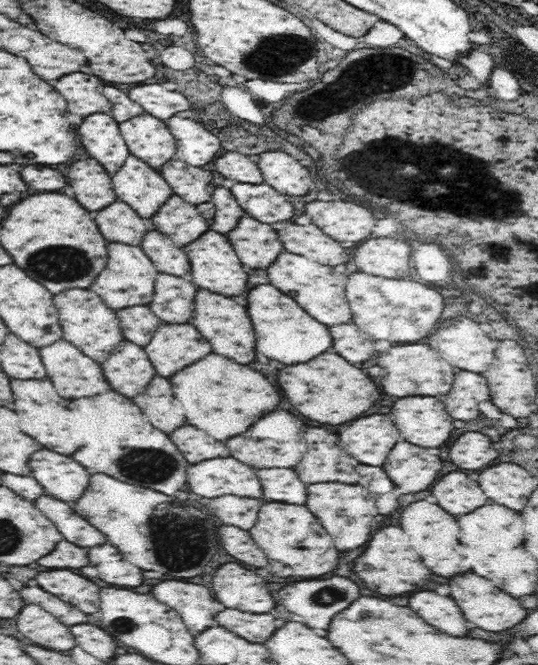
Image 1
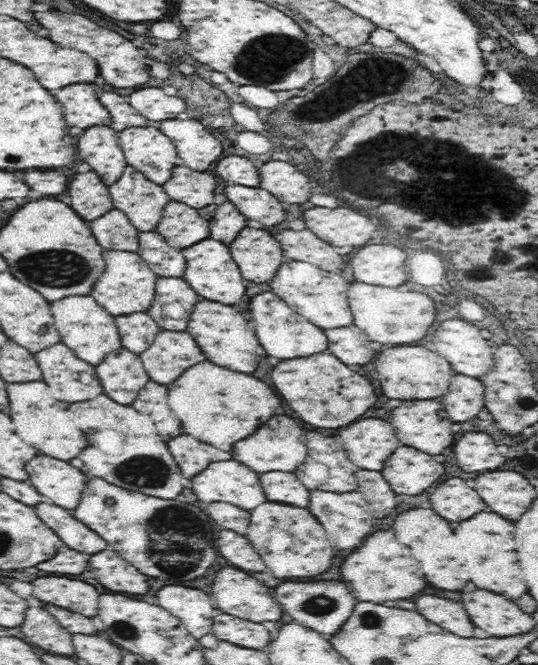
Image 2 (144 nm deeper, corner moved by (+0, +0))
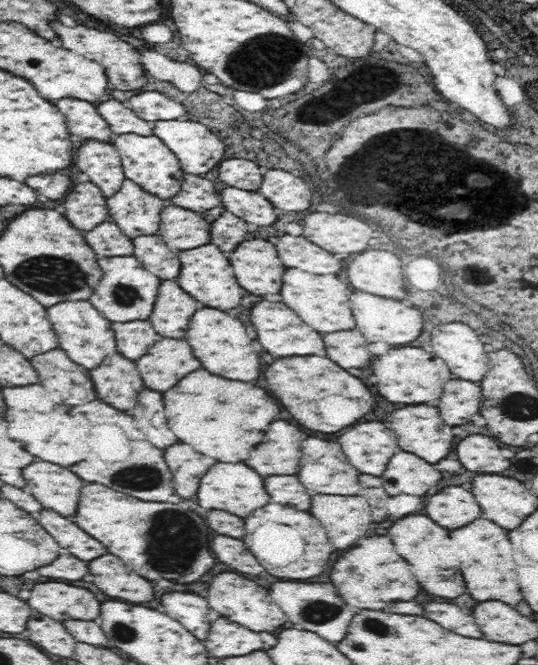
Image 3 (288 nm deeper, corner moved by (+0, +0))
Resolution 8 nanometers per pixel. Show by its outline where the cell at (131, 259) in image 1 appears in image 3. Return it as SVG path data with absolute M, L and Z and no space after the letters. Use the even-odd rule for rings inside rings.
M114 256L98 260L102 270L102 280L94 294L90 296L90 304L112 324L114 322L134 322L134 320L150 320L154 312L154 304L158 300L160 276L146 272L144 264L136 256Z

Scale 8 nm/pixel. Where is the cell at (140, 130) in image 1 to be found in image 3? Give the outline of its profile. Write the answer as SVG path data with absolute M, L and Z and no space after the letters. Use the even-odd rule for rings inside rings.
M122 134L122 136L114 136L112 144L120 152L126 178L136 182L138 186L142 186L146 192L150 192L170 204L170 198L174 198L180 192L182 182L184 182L184 174L186 174L180 166L178 156L158 136Z

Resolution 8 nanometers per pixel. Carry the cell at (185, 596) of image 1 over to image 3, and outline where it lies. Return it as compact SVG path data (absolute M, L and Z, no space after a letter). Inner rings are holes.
M168 592L162 596L164 612L178 620L198 640L206 640L212 622L218 618L216 610L208 608L206 598L188 592Z

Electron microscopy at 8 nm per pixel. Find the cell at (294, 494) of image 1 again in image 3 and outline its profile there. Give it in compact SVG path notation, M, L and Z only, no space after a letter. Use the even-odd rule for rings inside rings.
M270 476L264 480L266 490L276 504L288 504L296 510L310 510L310 492L296 476Z

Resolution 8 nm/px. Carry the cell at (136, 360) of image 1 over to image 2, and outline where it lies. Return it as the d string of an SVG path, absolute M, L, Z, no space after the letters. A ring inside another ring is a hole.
M126 348L106 356L96 368L96 374L102 382L104 394L114 398L114 402L122 402L124 406L132 404L140 390L150 382L140 356L128 352Z

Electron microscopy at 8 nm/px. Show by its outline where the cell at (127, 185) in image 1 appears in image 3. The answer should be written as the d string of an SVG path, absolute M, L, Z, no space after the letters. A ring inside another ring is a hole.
M124 180L120 190L108 198L110 220L122 228L132 240L138 236L154 236L160 230L162 210L168 202L146 192L132 180Z

